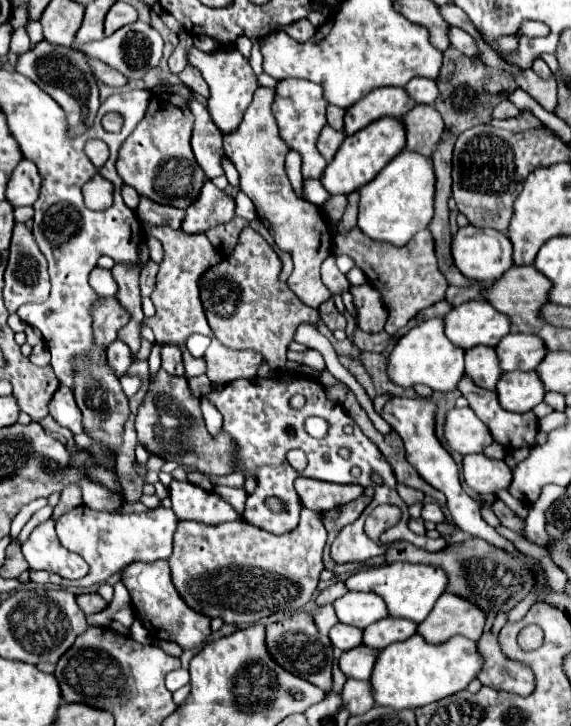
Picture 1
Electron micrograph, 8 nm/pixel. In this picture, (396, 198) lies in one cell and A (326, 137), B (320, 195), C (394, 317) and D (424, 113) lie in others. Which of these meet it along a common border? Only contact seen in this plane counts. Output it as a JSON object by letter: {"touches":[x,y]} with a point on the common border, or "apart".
{"A":"apart","B":"apart","C":{"touches":[386,241]},"D":{"touches":[417,153]}}

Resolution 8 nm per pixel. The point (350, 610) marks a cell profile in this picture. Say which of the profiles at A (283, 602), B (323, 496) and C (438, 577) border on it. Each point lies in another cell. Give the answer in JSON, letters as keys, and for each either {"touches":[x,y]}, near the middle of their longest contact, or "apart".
{"A":"apart","B":"apart","C":{"touches":[376,594]}}

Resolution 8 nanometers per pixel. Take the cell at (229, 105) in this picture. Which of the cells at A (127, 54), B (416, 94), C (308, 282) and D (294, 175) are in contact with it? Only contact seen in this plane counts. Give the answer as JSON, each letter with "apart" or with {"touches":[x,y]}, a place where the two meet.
{"A":"apart","B":"apart","C":{"touches":[243,114]},"D":"apart"}

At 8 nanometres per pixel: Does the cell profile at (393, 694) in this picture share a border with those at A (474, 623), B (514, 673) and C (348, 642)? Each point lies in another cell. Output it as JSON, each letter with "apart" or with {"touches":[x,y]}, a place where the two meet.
{"A":{"touches":[445,641]},"B":{"touches":[481,657]},"C":"apart"}

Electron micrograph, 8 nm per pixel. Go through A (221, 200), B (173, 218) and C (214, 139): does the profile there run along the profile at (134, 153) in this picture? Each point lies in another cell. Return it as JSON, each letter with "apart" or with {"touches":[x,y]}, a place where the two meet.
{"A":{"touches":[197,194]},"B":{"touches":[161,203]},"C":{"touches":[190,141]}}

